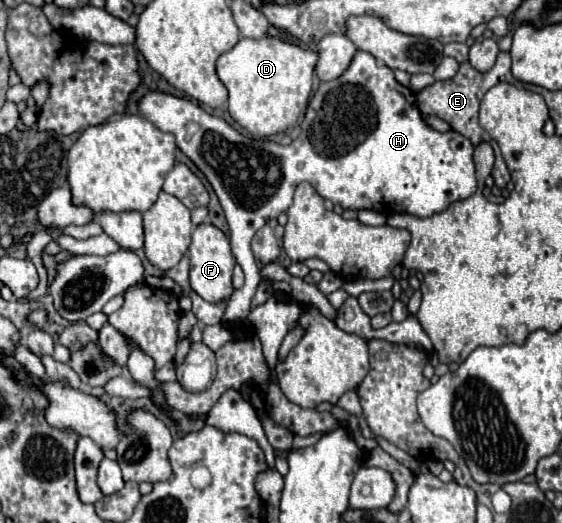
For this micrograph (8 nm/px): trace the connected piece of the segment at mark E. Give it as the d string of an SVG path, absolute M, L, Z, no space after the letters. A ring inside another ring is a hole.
M500 52L494 68L490 68L488 72L480 72L480 70L476 70L470 62L462 62L462 64L460 64L460 70L458 70L458 74L456 74L454 78L444 80L444 82L434 82L432 86L426 86L424 90L418 92L418 108L420 108L422 114L430 114L430 116L438 116L438 118L446 120L446 122L452 126L452 130L456 130L456 132L460 132L462 136L466 136L472 144L480 144L482 140L490 142L492 148L494 148L494 152L496 152L496 164L494 164L494 170L492 170L492 178L494 178L494 182L496 182L498 188L506 188L506 184L510 182L510 174L508 174L506 162L502 160L502 154L500 154L500 150L498 150L498 144L496 144L490 136L486 136L486 134L480 130L480 126L478 126L480 100L484 98L484 94L486 94L492 86L496 86L496 84L500 84L500 82L508 82L508 84L514 84L514 86L524 86L524 84L520 84L520 82L512 76L512 72L510 72L510 54L508 54L508 52Z

